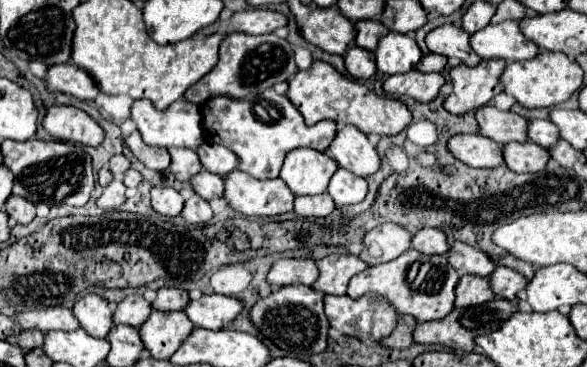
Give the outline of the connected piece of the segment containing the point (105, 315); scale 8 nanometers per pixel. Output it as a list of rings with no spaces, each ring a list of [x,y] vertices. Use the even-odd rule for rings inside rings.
[[[94,292],[82,296],[76,302],[74,314],[80,320],[80,326],[96,338],[106,338],[114,326],[114,306]]]

